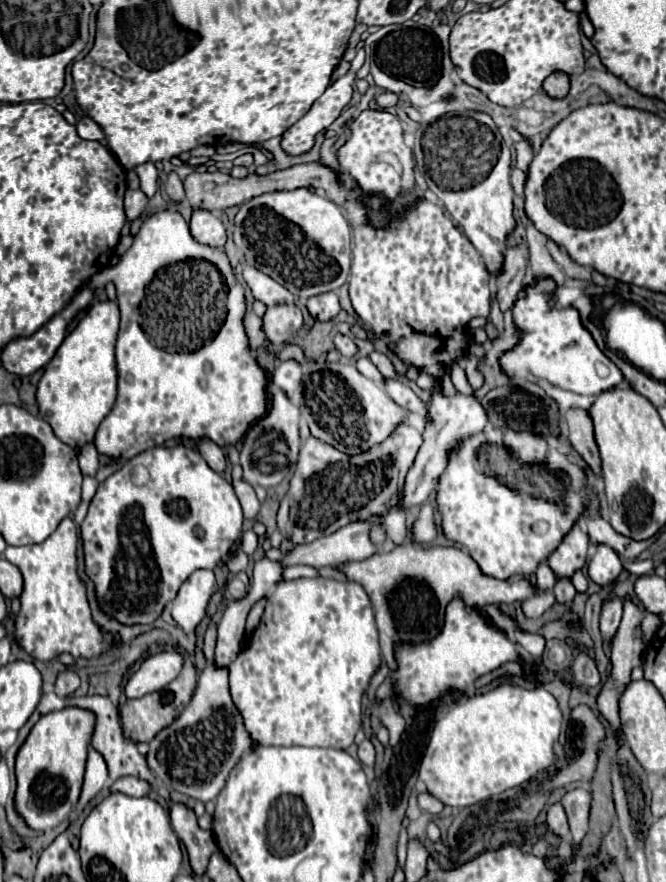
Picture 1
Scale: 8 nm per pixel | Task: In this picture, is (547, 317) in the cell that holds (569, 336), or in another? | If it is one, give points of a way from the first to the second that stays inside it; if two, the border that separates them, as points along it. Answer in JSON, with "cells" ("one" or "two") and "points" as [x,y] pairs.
{"cells":"one","points":[[555,331]]}

